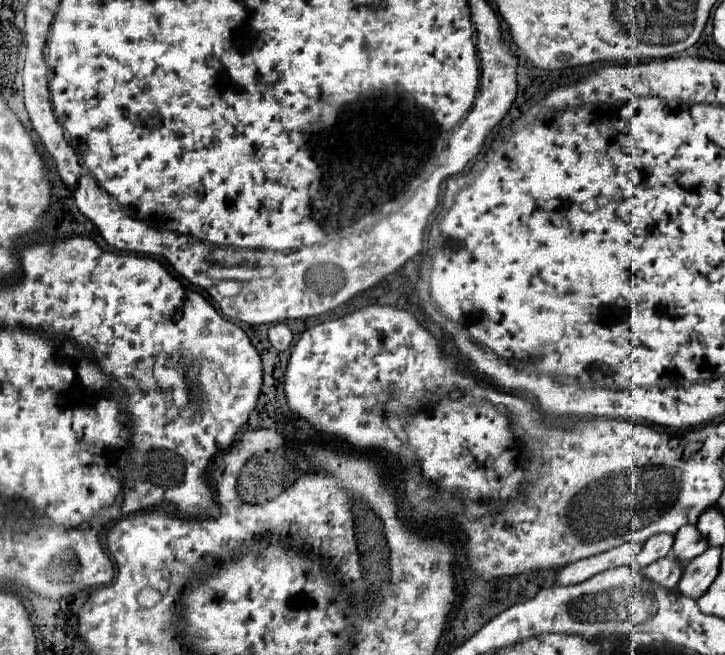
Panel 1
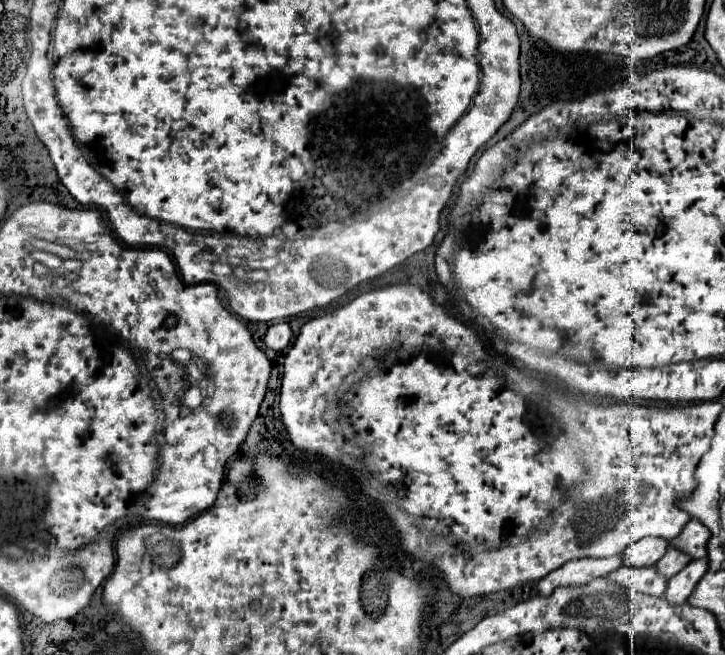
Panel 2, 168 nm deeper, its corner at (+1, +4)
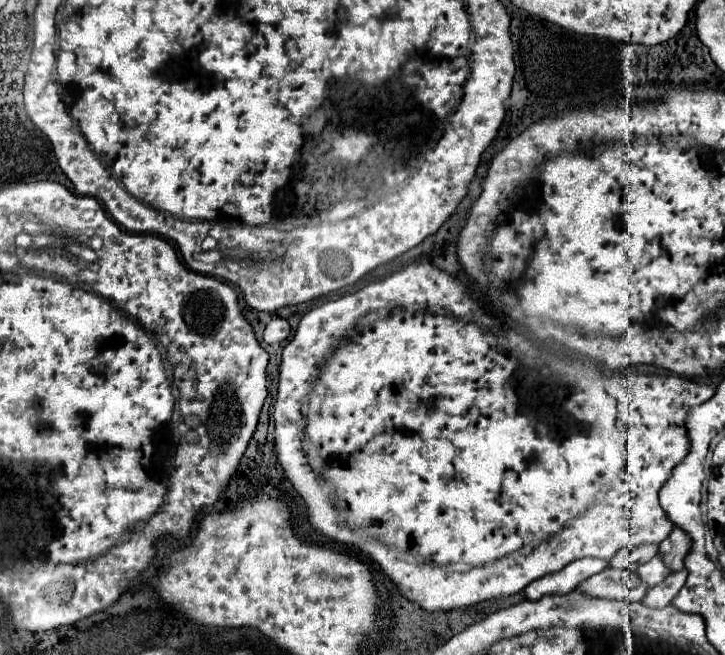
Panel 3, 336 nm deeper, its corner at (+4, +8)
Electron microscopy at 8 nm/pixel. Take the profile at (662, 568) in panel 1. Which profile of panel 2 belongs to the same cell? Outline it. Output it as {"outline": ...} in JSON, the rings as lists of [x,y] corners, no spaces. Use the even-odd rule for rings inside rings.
{"outline":[[[621,565],[617,571],[609,573],[609,579],[613,579],[615,583],[635,593],[647,593],[647,595],[661,597],[667,591],[667,577],[661,575],[655,565],[651,567]]]}

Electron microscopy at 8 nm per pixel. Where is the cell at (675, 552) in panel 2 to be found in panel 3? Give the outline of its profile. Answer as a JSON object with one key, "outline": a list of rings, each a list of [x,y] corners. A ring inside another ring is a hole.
{"outline":[[[656,555],[654,559],[650,559],[646,565],[636,569],[636,575],[648,583],[648,587],[654,587],[658,583],[662,583],[666,579],[666,575],[670,573],[670,569],[660,561],[660,555]]]}

